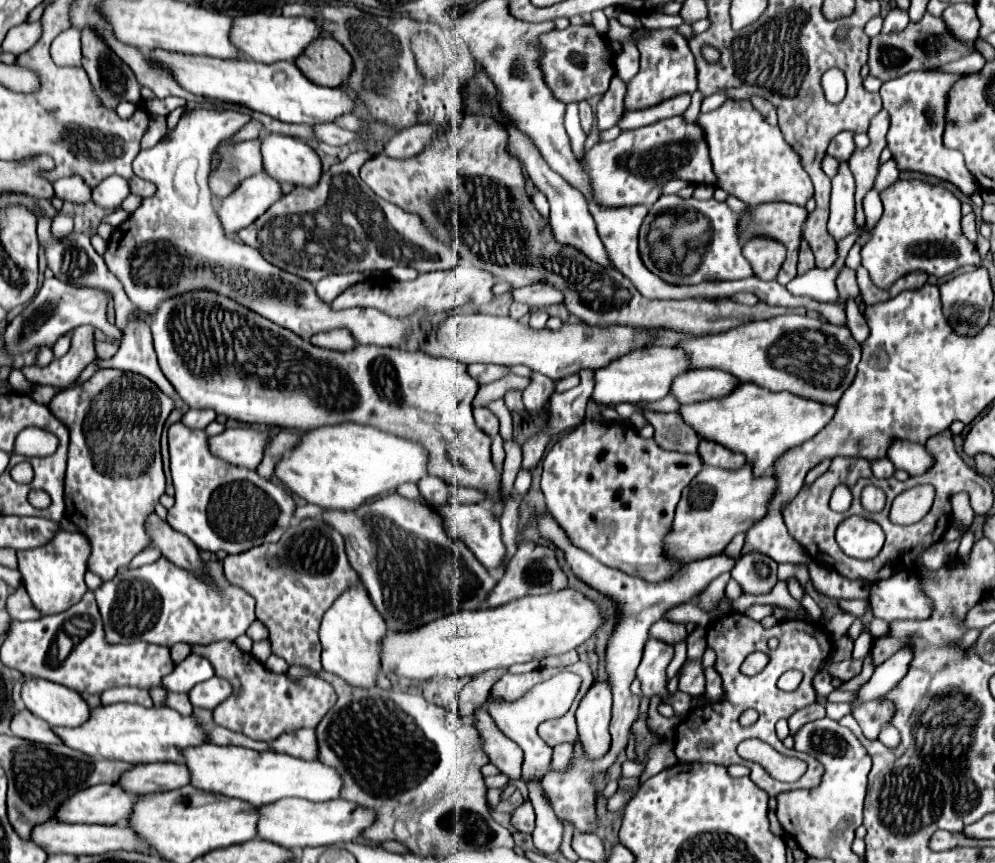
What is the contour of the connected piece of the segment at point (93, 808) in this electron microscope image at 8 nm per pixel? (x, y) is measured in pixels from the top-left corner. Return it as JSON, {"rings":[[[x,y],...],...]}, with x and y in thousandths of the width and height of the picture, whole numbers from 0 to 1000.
{"rings":[[[96,908],[76,918],[72,927],[64,927],[56,941],[56,950],[84,955],[123,955],[129,950],[135,929],[137,922],[125,918],[117,908]]]}

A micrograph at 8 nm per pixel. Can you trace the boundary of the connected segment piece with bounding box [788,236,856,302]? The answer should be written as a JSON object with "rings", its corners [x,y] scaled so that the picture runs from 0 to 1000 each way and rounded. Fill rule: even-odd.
{"rings":[[[850,273],[842,280],[842,301],[836,311],[832,311],[832,313],[816,311],[810,317],[800,320],[792,329],[792,336],[798,343],[816,343],[822,350],[838,350],[842,345],[842,336],[840,336],[838,324],[842,320],[842,313],[848,308],[848,299],[850,299],[852,290],[856,287],[858,278],[860,278],[860,273]]]}

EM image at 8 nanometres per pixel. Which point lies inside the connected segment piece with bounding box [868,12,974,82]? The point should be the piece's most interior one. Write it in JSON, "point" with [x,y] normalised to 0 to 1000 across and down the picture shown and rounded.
{"point":[931,52]}

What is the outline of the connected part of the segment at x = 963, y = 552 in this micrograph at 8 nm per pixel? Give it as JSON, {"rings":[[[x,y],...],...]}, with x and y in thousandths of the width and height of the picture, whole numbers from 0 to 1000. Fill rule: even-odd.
{"rings":[[[971,616],[971,619],[967,621],[965,635],[963,635],[963,647],[965,647],[965,649],[971,649],[971,644],[975,642],[975,637],[977,637],[978,630],[979,630],[979,619],[977,619],[977,616]]]}

